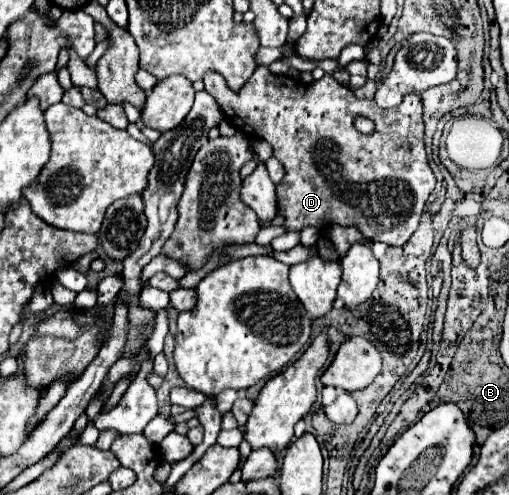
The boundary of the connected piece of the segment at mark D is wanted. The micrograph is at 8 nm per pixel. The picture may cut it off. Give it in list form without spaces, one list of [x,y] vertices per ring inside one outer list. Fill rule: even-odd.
[[[258,66],[240,92],[232,92],[218,72],[208,72],[204,76],[204,86],[206,92],[210,92],[222,106],[226,120],[238,132],[266,140],[272,150],[276,150],[276,158],[286,168],[286,176],[276,192],[278,210],[286,216],[284,226],[288,230],[302,230],[304,226],[322,228],[332,220],[336,224],[358,226],[372,242],[386,242],[390,246],[402,246],[414,234],[424,204],[436,186],[436,178],[424,150],[422,102],[418,94],[408,94],[400,106],[384,110],[378,108],[374,100],[358,100],[348,86],[336,82],[328,74],[312,84],[304,84],[290,76],[270,76],[266,66]],[[358,114],[376,122],[374,134],[360,134],[354,128],[354,116]]]

